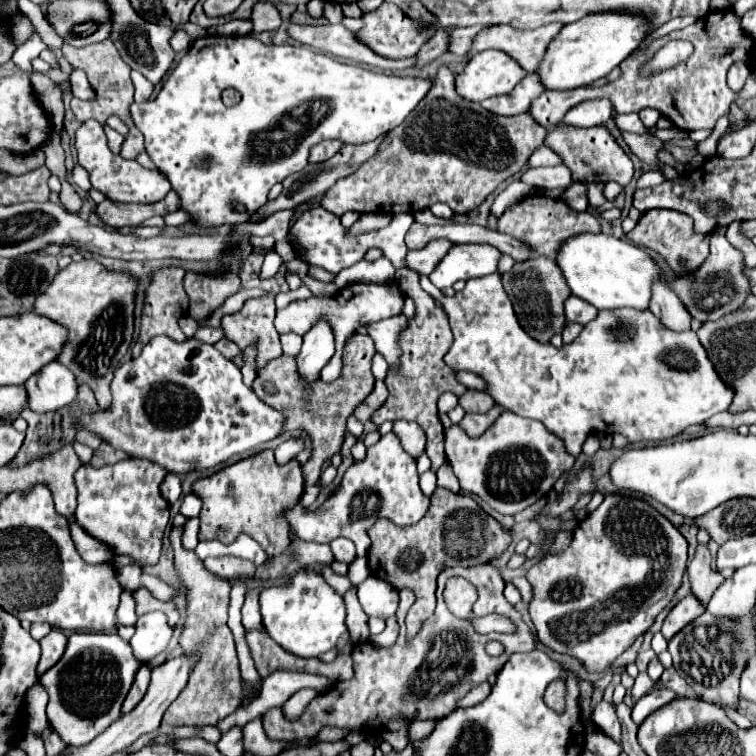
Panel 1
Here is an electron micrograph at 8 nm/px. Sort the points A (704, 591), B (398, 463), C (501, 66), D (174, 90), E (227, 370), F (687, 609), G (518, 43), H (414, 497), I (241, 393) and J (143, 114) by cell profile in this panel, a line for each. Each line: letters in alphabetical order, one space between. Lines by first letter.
A
B H
C
D J
E I
F
G

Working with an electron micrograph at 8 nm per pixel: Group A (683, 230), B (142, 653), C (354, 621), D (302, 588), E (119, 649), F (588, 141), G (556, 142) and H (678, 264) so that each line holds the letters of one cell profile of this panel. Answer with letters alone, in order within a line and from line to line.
A H
B
C
D
E
F G

